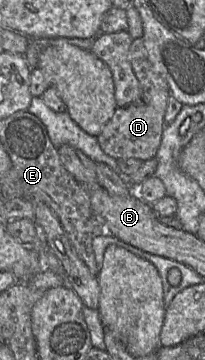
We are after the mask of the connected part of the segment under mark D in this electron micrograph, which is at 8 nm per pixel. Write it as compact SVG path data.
M133 39L129 48L129 61L142 88L142 101L126 107L117 107L97 140L102 150L112 158L147 161L156 157L165 127L164 115L171 96L167 81L156 72L149 59L144 41Z

